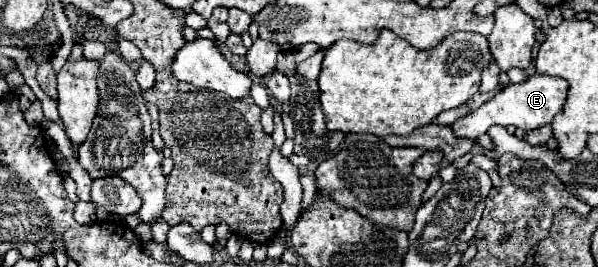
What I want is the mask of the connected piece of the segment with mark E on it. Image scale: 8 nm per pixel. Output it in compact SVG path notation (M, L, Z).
M538 73L538 75L528 77L524 83L508 85L506 89L496 93L490 101L480 105L476 111L458 119L452 125L452 129L454 129L456 137L464 137L464 139L478 139L492 125L502 125L502 127L514 125L514 127L520 127L524 131L532 131L532 129L550 125L554 121L554 117L562 111L566 97L568 97L568 83L564 79Z

